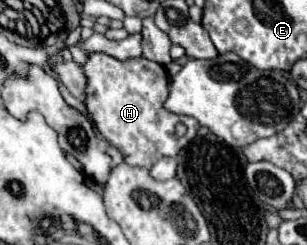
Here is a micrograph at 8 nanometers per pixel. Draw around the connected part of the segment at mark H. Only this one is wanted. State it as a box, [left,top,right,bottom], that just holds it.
[83,54,201,168]

